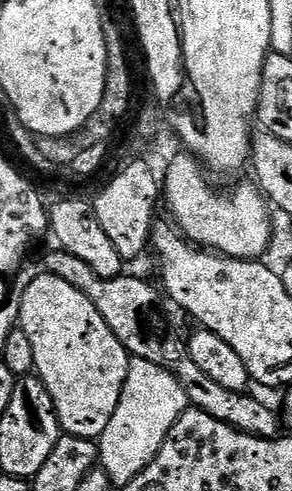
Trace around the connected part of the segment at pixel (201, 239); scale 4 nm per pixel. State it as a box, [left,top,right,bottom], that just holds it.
[164,154,271,260]

